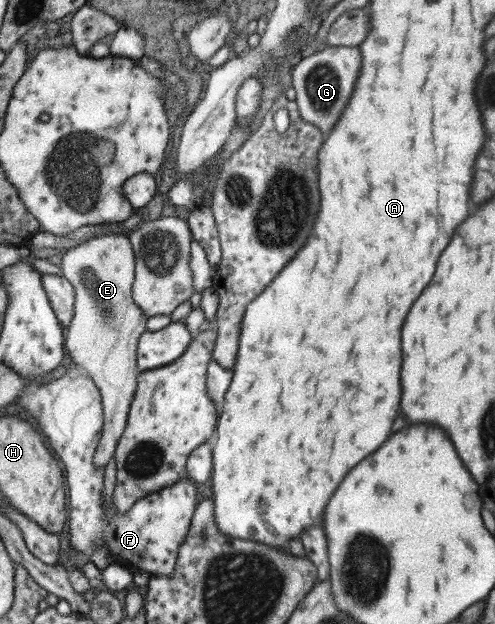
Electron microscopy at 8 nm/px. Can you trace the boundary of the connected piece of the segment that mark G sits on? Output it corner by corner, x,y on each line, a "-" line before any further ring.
330,46
324,50
302,58
291,69
292,87
295,91
295,104
302,121
318,127
324,135
342,115
354,84
361,71
360,50
358,46

